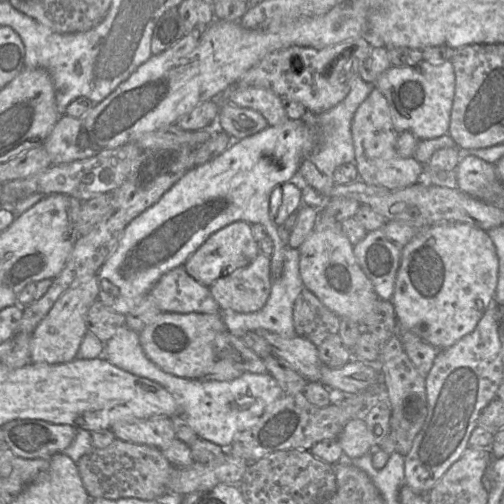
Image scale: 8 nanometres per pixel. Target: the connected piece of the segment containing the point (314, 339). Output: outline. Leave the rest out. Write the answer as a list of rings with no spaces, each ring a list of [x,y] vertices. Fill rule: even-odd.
[[[306,287],[296,298],[293,308],[296,334],[316,346],[319,346],[331,335],[338,334],[339,319]]]

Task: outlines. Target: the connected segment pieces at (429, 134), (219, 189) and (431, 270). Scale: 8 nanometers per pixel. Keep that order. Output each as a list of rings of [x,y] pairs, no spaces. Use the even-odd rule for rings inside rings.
[[[426,60],[413,67],[391,66],[374,84],[388,101],[398,133],[410,132],[419,140],[442,137],[449,132],[455,96],[456,76],[450,61],[431,64]]]
[[[288,119],[277,126],[232,143],[213,160],[194,167],[178,180],[157,203],[125,228],[112,256],[97,273],[98,300],[123,315],[132,311],[168,271],[184,266],[188,258],[215,232],[236,221],[261,224],[272,239],[272,280],[282,275],[285,246],[269,217],[272,190],[299,178],[301,162],[318,141],[317,133],[302,119]]]
[[[439,223],[422,228],[402,250],[391,302],[398,323],[437,350],[451,347],[470,334],[492,303],[498,283],[499,259],[486,231],[465,223]]]

